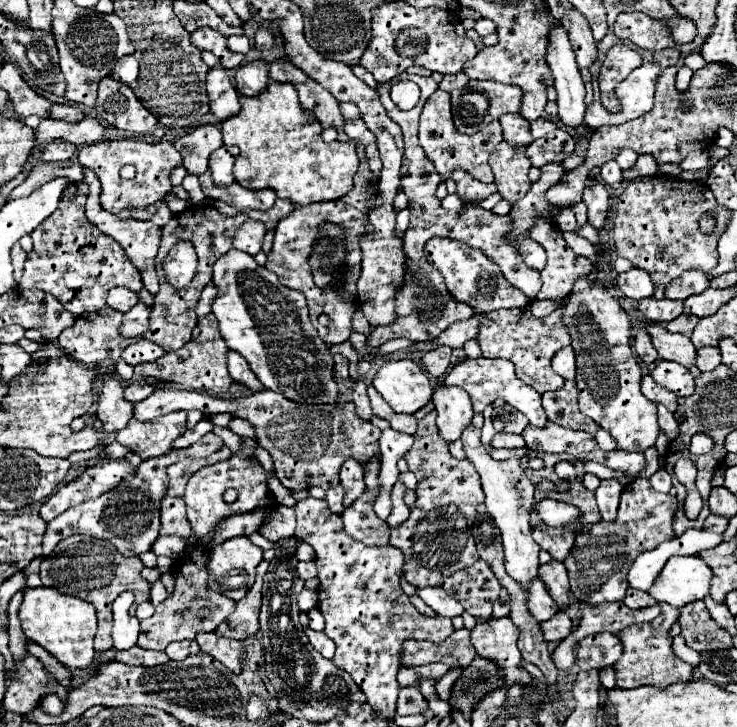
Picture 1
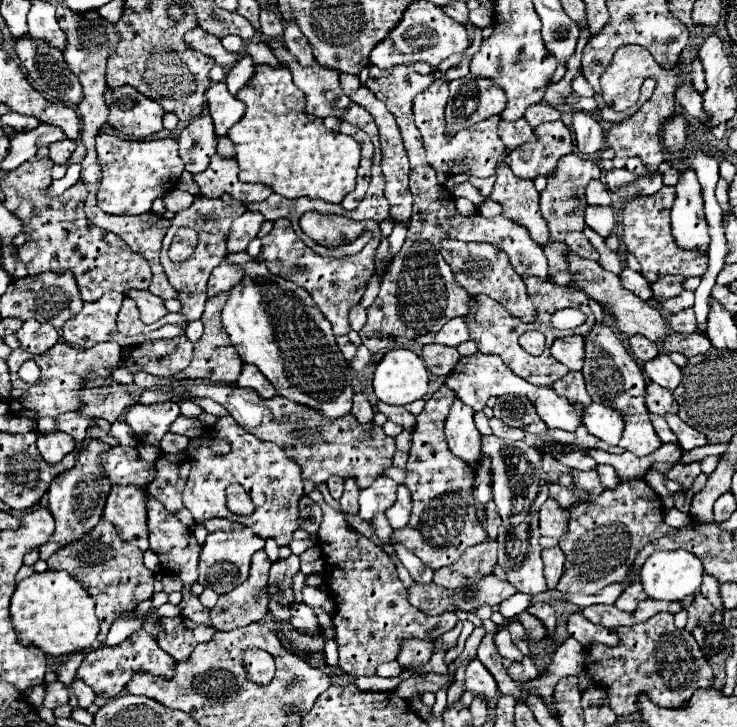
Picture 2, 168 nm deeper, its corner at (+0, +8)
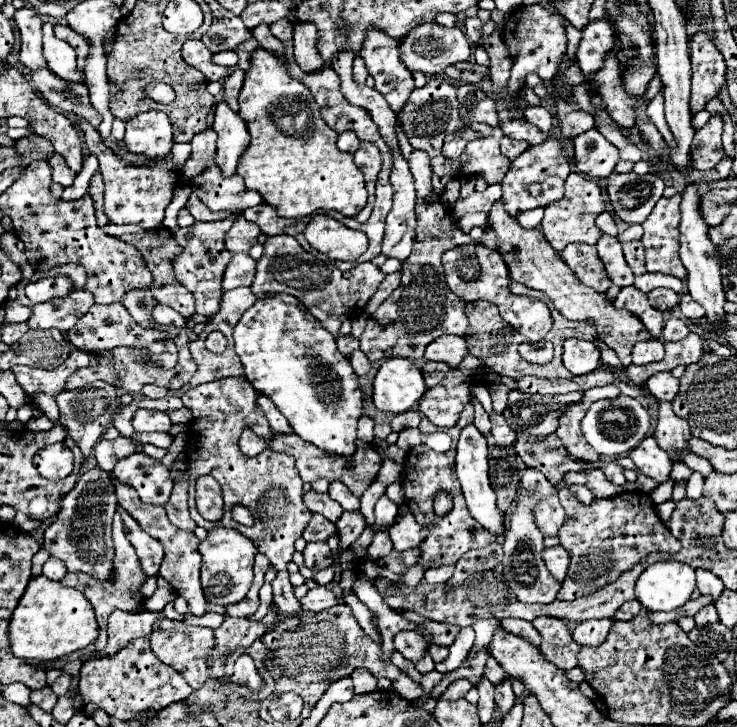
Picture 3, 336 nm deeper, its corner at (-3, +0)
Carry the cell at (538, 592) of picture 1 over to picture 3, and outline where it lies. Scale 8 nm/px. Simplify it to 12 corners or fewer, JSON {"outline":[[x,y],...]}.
{"outline":[[560,618],[532,620],[540,652],[560,670],[578,666],[580,644]]}

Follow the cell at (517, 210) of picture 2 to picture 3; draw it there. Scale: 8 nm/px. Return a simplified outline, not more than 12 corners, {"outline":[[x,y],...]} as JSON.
{"outline":[[502,200],[490,210],[512,280],[548,294],[568,320],[590,318],[630,366],[652,340],[642,320],[582,284],[540,226]]}

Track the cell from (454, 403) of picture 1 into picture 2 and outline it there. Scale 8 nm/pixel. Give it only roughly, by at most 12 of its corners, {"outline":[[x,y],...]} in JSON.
{"outline":[[455,400],[445,422],[449,450],[473,472],[483,460],[473,410]]}

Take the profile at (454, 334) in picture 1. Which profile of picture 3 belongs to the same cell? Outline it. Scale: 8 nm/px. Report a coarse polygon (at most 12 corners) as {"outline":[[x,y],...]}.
{"outline":[[440,336],[426,346],[426,360],[456,368],[468,354],[464,336]]}

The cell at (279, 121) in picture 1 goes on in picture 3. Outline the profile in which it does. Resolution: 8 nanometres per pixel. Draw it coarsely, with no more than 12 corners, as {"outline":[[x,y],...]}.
{"outline":[[256,50],[248,190],[280,216],[358,214],[364,176],[310,90]]}

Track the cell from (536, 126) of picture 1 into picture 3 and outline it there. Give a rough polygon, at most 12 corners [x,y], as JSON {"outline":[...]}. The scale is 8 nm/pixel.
{"outline":[[528,106],[524,118],[542,134],[552,132],[554,118],[544,106]]}

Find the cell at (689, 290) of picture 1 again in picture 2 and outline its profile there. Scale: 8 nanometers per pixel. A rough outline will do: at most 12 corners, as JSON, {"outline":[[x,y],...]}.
{"outline":[[661,276],[651,284],[657,302],[669,300],[683,290],[681,276]]}

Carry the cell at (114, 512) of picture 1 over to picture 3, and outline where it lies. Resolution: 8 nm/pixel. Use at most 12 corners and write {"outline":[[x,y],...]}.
{"outline":[[120,508],[124,532],[146,576],[158,574],[162,544]]}

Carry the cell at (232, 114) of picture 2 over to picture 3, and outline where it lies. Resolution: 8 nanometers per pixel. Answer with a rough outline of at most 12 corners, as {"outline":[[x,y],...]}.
{"outline":[[224,100],[216,104],[216,164],[236,172],[248,130]]}

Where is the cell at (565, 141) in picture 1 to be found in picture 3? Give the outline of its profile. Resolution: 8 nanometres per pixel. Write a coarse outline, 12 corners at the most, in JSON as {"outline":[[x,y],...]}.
{"outline":[[558,138],[530,146],[502,182],[512,216],[564,196]]}

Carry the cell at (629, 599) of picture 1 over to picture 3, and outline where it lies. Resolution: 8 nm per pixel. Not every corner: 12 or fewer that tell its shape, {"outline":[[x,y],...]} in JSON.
{"outline":[[626,602],[616,614],[616,620],[632,620],[642,610],[640,602]]}

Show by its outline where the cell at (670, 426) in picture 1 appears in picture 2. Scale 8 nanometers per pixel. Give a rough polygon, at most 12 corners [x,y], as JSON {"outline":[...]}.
{"outline":[[677,414],[665,416],[677,434],[679,446],[691,450],[707,444],[705,436],[681,422]]}

